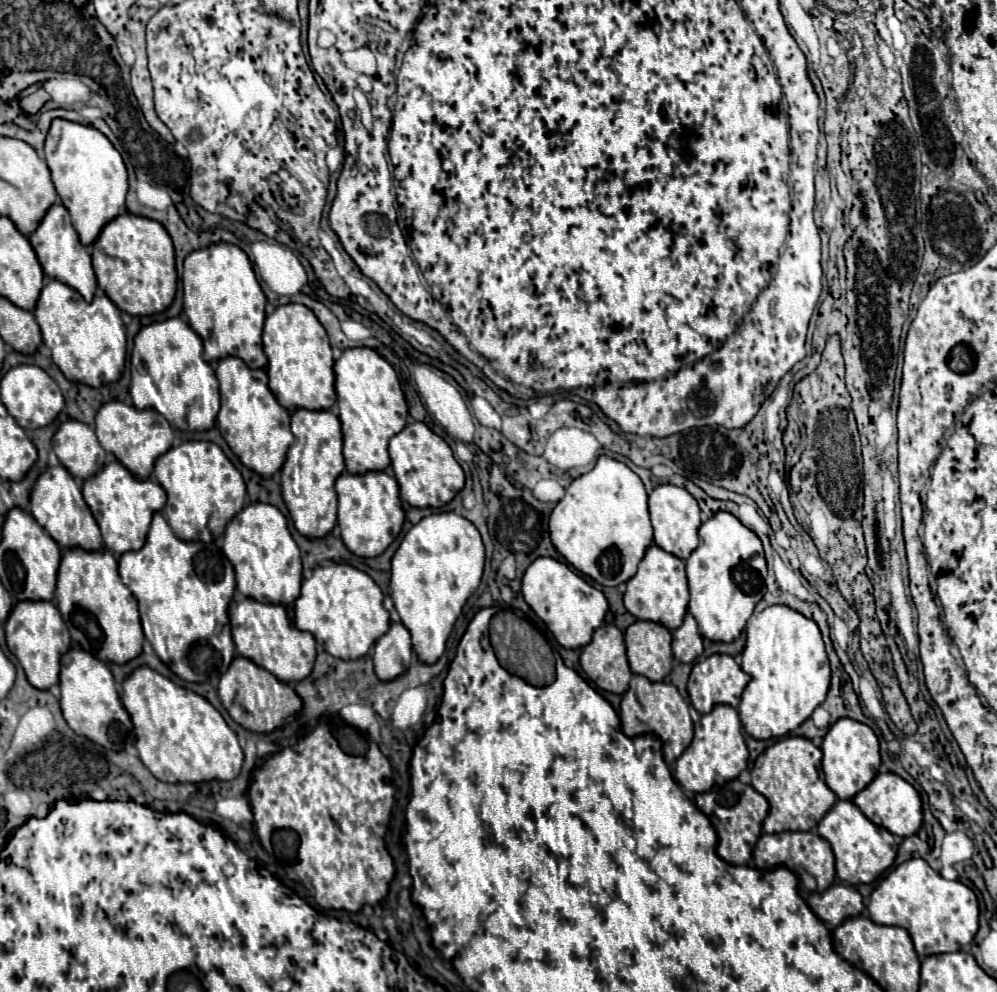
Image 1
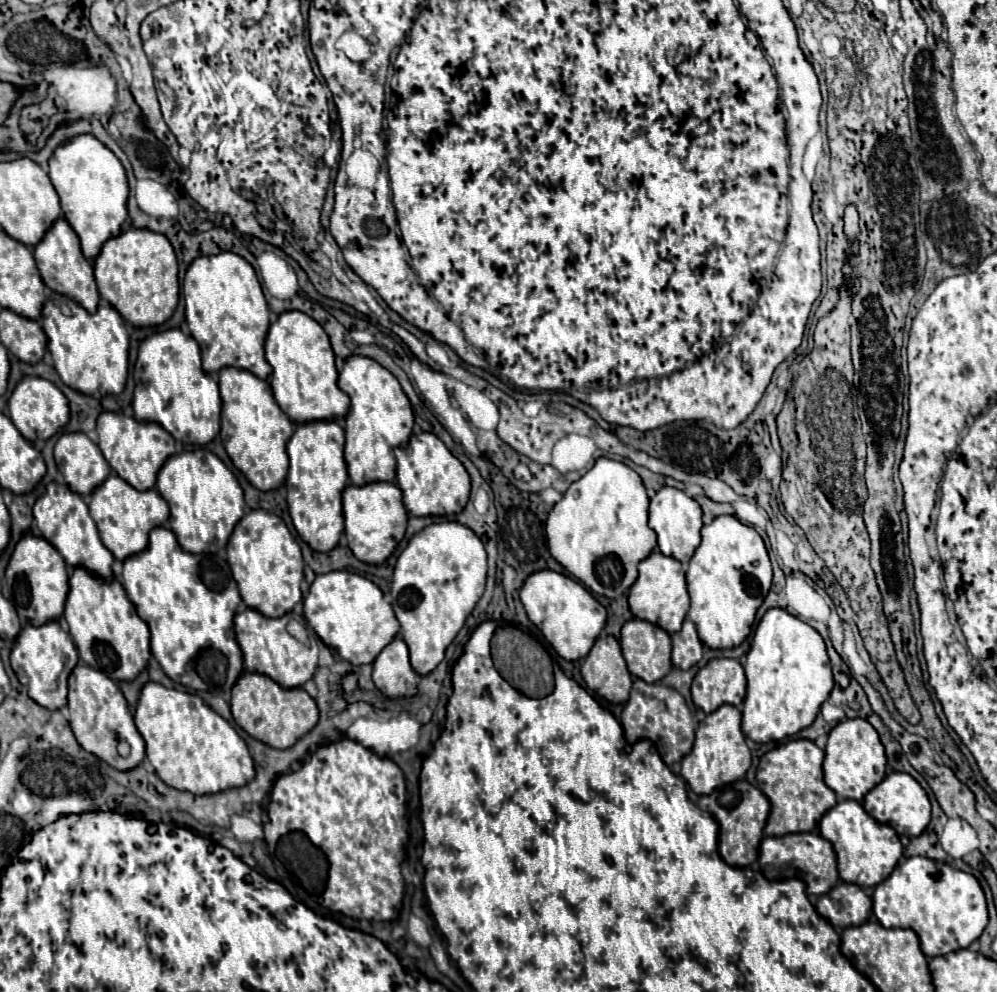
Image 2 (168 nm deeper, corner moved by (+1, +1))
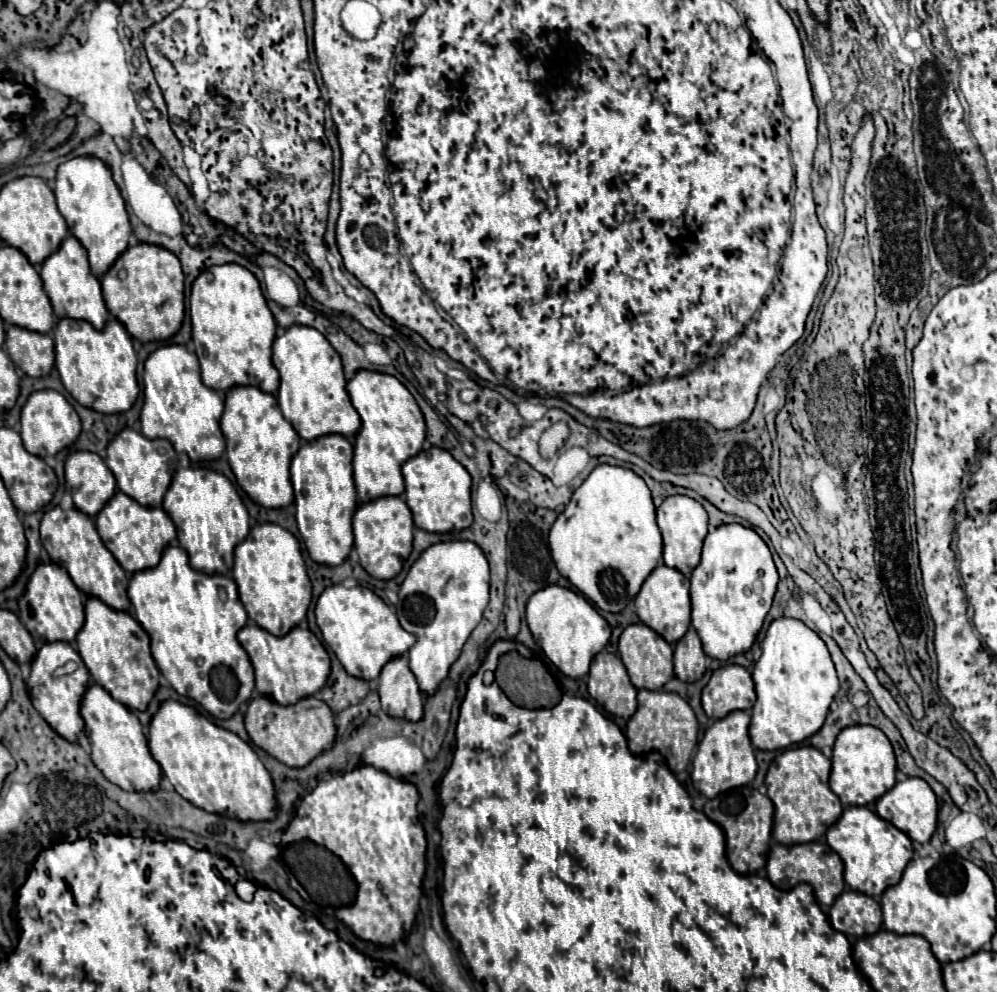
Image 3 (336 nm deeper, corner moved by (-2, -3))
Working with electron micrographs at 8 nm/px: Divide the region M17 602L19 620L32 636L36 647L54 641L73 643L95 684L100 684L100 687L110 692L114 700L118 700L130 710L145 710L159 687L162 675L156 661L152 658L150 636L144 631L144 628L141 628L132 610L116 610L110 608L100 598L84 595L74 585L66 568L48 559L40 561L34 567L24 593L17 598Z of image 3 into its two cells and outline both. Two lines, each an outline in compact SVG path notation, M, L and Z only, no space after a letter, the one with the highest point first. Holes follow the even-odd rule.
M44 559L34 567L24 593L17 598L17 615L32 636L36 647L54 641L74 643L77 632L84 624L85 597L86 595L72 582L66 568Z
M87 595L84 612L84 624L73 644L88 668L89 676L130 710L145 710L162 680L160 669L152 658L150 636L141 628L132 610L110 608L100 598Z

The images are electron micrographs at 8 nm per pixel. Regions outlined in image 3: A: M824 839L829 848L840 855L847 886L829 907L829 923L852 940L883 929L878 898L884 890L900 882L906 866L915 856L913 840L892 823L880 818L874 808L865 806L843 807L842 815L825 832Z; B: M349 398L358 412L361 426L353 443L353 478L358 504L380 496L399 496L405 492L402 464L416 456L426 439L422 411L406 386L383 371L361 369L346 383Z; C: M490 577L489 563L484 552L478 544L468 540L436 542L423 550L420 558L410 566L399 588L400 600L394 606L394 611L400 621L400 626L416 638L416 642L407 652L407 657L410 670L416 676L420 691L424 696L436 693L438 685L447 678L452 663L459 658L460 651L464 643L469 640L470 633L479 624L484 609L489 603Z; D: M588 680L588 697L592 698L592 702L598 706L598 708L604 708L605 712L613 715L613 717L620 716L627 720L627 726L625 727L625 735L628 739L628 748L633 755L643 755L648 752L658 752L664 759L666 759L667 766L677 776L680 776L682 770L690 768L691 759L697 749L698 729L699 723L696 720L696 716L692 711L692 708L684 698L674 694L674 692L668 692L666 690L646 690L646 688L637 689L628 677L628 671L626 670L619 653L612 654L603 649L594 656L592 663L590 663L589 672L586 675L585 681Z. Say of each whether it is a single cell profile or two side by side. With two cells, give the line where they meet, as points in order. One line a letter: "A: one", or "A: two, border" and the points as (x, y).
A: two, border (847, 888), (861, 891), (877, 898)
B: one
C: one
D: two, border (638, 689), (636, 693), (636, 708), (633, 714), (626, 719)

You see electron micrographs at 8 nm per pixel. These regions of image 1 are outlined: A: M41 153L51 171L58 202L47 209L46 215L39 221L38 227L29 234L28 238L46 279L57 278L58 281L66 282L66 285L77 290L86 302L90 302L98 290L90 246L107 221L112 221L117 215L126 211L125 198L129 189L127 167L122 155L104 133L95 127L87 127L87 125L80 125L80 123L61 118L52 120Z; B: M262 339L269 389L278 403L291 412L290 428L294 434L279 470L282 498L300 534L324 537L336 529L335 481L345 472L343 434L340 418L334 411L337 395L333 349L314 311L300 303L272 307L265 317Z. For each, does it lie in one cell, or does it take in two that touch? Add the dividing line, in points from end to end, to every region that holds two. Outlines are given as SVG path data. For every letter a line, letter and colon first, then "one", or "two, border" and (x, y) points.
A: two, border (58, 201), (69, 212), (71, 225), (77, 232), (79, 240), (89, 247)
B: two, border (333, 409), (296, 408), (291, 412)

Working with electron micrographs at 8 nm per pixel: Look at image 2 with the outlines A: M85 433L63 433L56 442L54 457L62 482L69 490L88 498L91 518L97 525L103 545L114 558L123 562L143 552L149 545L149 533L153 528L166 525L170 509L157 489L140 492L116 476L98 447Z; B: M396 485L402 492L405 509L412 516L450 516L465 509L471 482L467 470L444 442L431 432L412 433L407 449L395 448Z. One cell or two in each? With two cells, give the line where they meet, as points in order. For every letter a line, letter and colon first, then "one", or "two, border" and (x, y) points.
A: two, border (112, 471), (89, 494), (88, 498)
B: one

